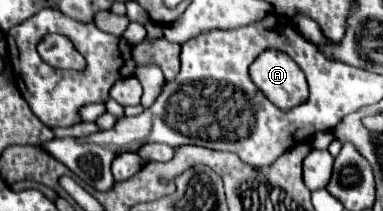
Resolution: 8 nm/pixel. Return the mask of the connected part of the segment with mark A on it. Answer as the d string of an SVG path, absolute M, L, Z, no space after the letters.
M262 52L250 66L250 76L280 110L290 110L308 98L308 84L302 70L284 52Z

